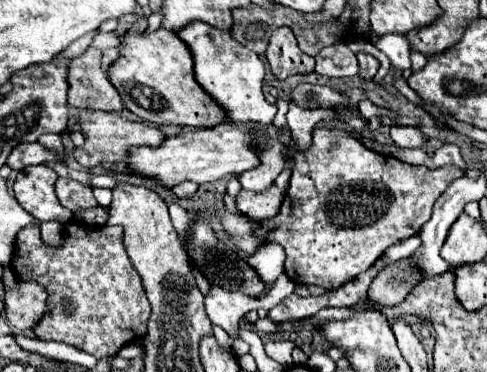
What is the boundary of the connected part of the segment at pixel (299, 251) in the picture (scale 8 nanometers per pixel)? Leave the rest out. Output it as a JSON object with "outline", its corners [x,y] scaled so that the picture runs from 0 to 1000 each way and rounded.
{"outline":[[[647,341],[643,379],[634,401],[606,406],[598,417],[602,460],[593,508],[581,530],[577,562],[561,589],[524,594],[491,573],[474,573],[462,551],[446,551],[441,573],[454,589],[458,616],[474,632],[478,659],[507,691],[515,691],[544,653],[573,653],[585,669],[585,734],[610,766],[655,766],[671,782],[696,777],[700,766],[729,750],[737,734],[754,728],[786,675],[828,648],[844,632],[856,632],[864,610],[881,594],[889,546],[910,524],[914,503],[951,460],[938,444],[910,444],[881,454],[873,444],[836,444],[811,422],[782,417],[741,379],[725,374],[717,352],[688,341]]]}

